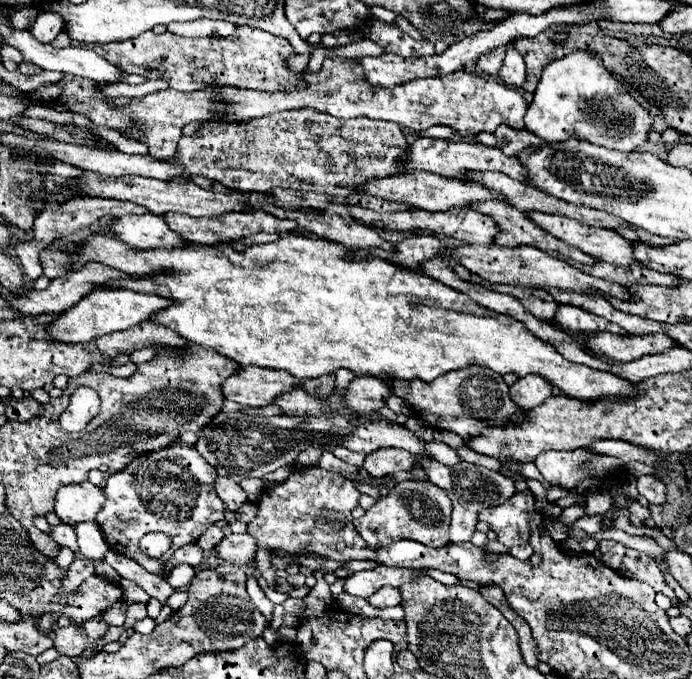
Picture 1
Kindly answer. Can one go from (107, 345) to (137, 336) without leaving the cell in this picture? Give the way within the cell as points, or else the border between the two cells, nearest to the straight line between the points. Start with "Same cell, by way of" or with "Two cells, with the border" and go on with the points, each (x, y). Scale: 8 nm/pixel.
Same cell, by way of (122, 344)

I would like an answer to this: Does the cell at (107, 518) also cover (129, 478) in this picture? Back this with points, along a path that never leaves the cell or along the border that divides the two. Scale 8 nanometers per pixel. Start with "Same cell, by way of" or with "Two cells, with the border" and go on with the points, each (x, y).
Same cell, by way of (108, 513), (129, 501)

